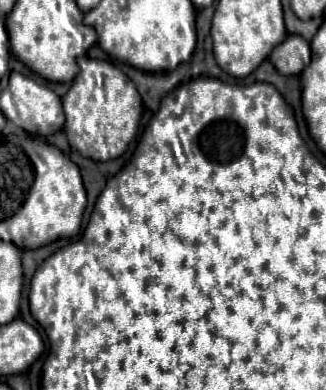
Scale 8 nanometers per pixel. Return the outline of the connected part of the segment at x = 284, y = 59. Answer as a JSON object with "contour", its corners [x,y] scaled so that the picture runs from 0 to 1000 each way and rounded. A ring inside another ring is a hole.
{"contour":[[[880,92],[831,138],[825,154],[856,190],[917,190],[948,164],[948,113],[923,92]]]}

